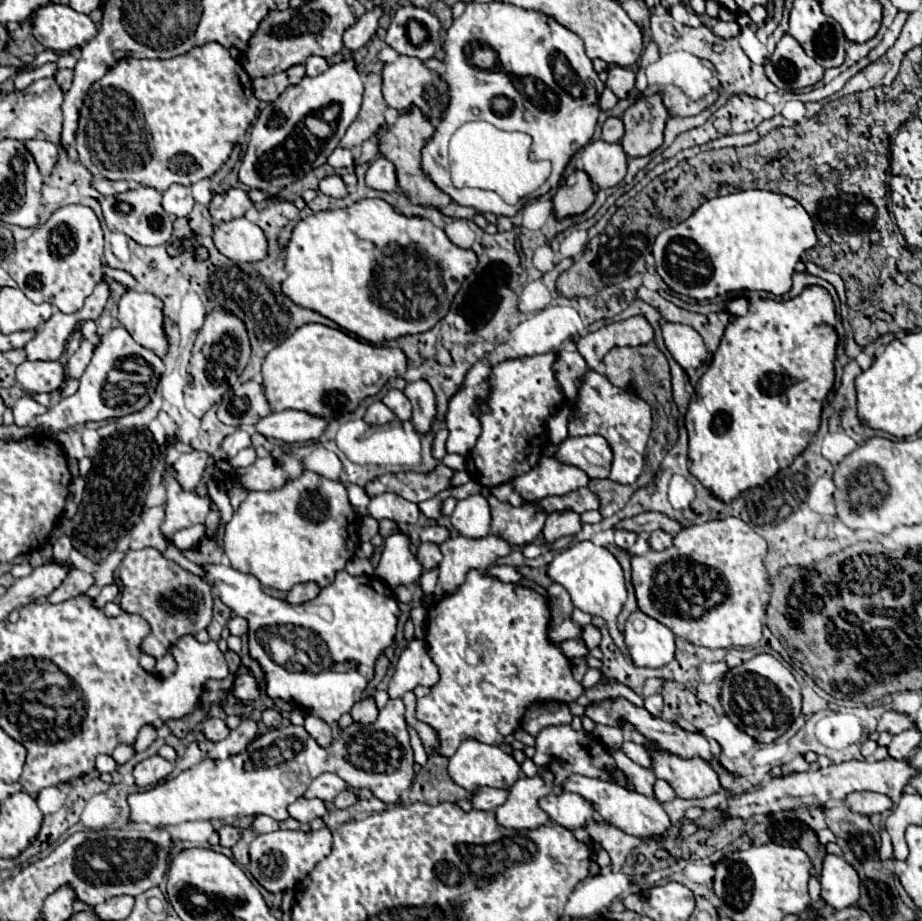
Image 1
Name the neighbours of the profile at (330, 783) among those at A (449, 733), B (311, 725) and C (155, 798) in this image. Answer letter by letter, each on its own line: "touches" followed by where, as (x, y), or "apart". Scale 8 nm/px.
A: apart
B: apart
C: touches (328, 772)

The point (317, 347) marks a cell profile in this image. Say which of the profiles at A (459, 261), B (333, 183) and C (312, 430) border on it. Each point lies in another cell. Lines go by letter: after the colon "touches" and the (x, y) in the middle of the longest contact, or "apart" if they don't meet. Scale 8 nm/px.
A: touches (368, 341)
B: apart
C: touches (304, 412)

